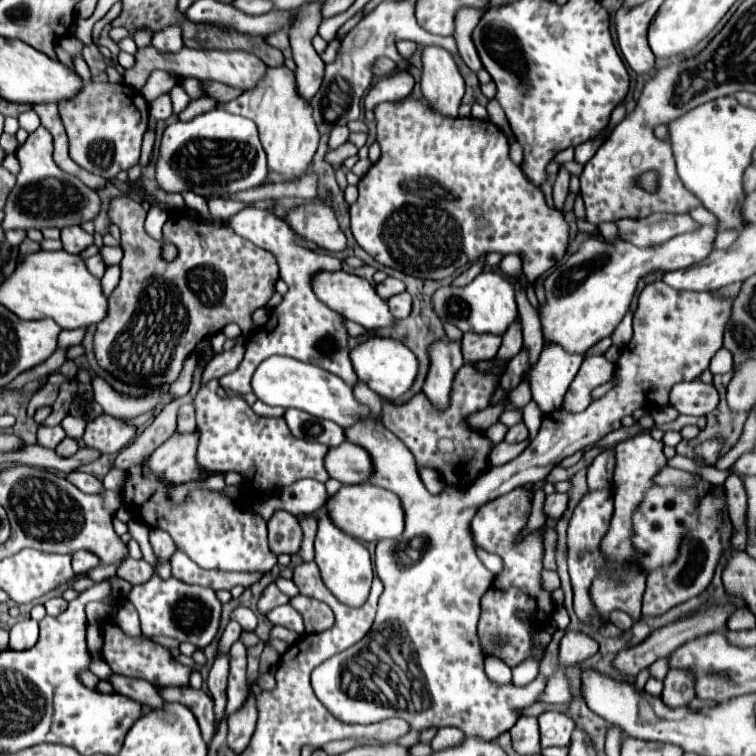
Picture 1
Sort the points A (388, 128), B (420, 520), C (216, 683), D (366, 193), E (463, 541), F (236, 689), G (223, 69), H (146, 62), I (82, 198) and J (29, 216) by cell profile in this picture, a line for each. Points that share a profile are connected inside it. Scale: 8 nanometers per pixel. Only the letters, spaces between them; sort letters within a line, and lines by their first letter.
A D
B E
C
F
G H
I J

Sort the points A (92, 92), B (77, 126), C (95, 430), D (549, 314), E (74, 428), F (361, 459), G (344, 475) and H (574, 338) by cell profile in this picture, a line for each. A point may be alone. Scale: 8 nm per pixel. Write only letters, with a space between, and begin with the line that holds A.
A B
C
D H
E
F G

